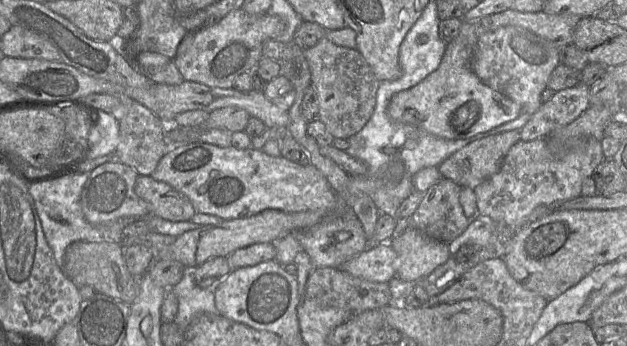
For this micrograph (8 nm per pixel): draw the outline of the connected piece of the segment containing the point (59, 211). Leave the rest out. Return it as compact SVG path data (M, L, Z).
M75 171L57 179L29 185L29 192L34 200L45 238L61 270L63 269L65 250L71 243L76 241L109 241L121 244L123 240L123 227L133 221L143 219L121 218L108 226L93 226L88 223L82 212L80 197L89 174L90 172Z

